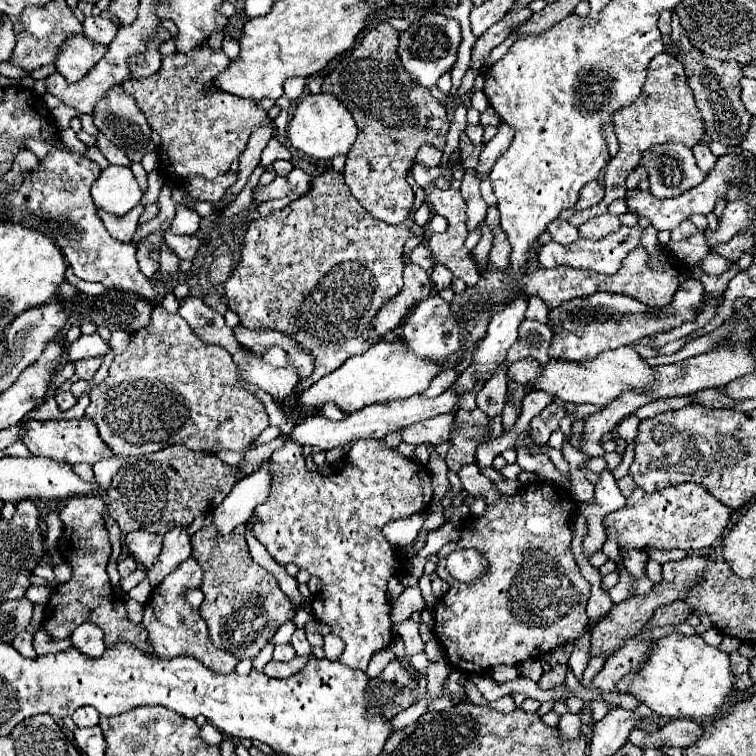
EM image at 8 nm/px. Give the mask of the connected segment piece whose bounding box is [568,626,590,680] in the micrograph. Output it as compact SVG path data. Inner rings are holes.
M590 626L586 628L586 634L574 642L574 650L568 660L568 666L578 680L582 678L582 674L588 666L588 660L590 660L590 632L588 630L590 630Z

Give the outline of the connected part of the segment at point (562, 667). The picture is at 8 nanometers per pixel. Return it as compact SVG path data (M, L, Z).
M556 664L556 666L552 666L548 672L544 672L544 676L538 680L538 686L540 686L542 690L560 686L560 684L564 684L564 680L566 680L566 672L568 672L568 666L566 666L566 664Z

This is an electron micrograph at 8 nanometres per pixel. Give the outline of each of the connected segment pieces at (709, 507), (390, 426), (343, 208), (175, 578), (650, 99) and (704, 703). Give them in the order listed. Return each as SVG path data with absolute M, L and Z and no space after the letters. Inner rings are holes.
M630 476L618 480L618 488L626 498L626 506L606 516L606 522L614 530L614 536L620 546L626 548L660 548L660 550L706 550L722 534L730 522L730 508L718 502L704 486L700 484L678 484L668 486L660 492L646 492L636 486Z
M450 388L448 392L440 394L438 398L424 398L424 396L410 396L410 398L404 398L404 400L390 400L390 402L382 402L382 404L372 404L372 406L366 406L362 410L358 410L356 414L350 414L346 416L342 422L332 422L324 416L310 416L306 418L306 422L300 422L294 426L294 432L292 432L292 440L294 442L300 442L300 444L308 444L308 446L316 446L318 450L332 450L332 448L338 448L338 446L344 446L352 440L360 440L360 438L374 438L374 440L382 440L386 434L390 432L396 432L404 426L410 426L414 422L420 422L420 420L426 420L426 418L434 418L434 416L440 416L440 414L448 414L448 412L456 412L458 410L458 404L462 400L464 392L456 392L454 388Z
M324 172L324 174L316 176L316 178L312 180L312 186L310 186L308 194L304 194L304 198L298 198L296 202L290 202L286 208L274 210L272 214L268 214L268 216L264 216L264 218L258 218L258 220L252 220L252 222L248 224L248 230L246 230L244 240L242 240L240 266L236 266L236 268L232 270L232 276L230 276L230 278L226 280L226 284L224 284L226 298L228 298L228 308L234 310L234 312L240 316L240 324L242 324L244 328L248 328L248 330L262 330L262 328L278 330L278 332L282 332L282 334L286 334L286 336L292 336L292 340L296 340L298 346L300 346L304 352L308 352L308 354L312 354L312 356L316 358L314 374L308 376L308 378L302 378L302 380L298 382L298 388L296 388L298 392L300 392L300 390L306 390L308 386L312 386L314 382L318 382L322 376L326 376L326 374L330 374L332 370L336 370L338 366L342 366L350 356L364 354L370 346L374 346L374 342L396 342L396 340L398 340L398 334L396 334L396 332L388 332L388 334L384 334L384 336L370 338L370 326L372 326L372 320L376 318L374 314L378 314L378 310L380 310L392 296L396 296L396 294L400 292L400 278L402 278L402 270L404 270L404 264L402 264L402 246L404 246L404 242L406 242L408 238L414 238L414 236L424 236L424 228L420 228L420 226L414 222L414 213L420 208L420 204L424 202L426 194L424 194L424 190L416 184L411 174L408 174L407 181L414 192L414 204L410 216L408 216L402 224L398 224L398 226L390 226L390 224L384 224L384 222L372 218L372 216L356 202L356 198L352 198L348 186L344 184L342 174L338 174L338 172Z
M190 556L172 574L168 574L160 586L156 586L152 590L152 594L146 602L142 626L148 630L148 642L150 642L152 650L156 652L156 656L160 656L160 658L192 656L192 658L200 660L206 668L214 670L216 674L230 674L236 670L240 660L236 656L212 646L206 622L202 620L198 608L194 608L186 602L186 590L200 588L200 582L202 582L202 568Z
M662 52L656 58L652 58L652 62L648 64L648 78L644 82L640 96L636 98L636 102L632 102L632 106L624 106L616 110L616 114L612 114L612 122L616 126L620 150L606 166L606 174L604 174L606 194L604 200L596 206L598 210L596 214L604 214L610 202L626 194L626 176L640 164L644 150L650 150L652 146L658 144L670 144L670 142L682 142L694 148L706 136L706 126L696 108L692 88L688 86L684 74L684 66L680 66L678 58L670 56L668 52Z
M676 632L656 642L646 664L638 674L626 676L620 682L620 690L636 696L658 716L706 722L706 718L714 720L720 712L726 712L736 690L736 676L726 652L708 646L700 636L684 636Z

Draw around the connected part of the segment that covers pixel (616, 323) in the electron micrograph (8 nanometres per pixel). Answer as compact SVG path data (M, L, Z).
M686 280L674 294L674 300L668 306L646 306L624 294L596 292L592 296L568 300L560 308L550 310L550 318L556 326L556 334L550 346L550 356L556 360L574 360L590 362L604 350L618 346L628 346L644 336L656 332L668 332L686 320L692 322L702 312L702 284L698 280Z

